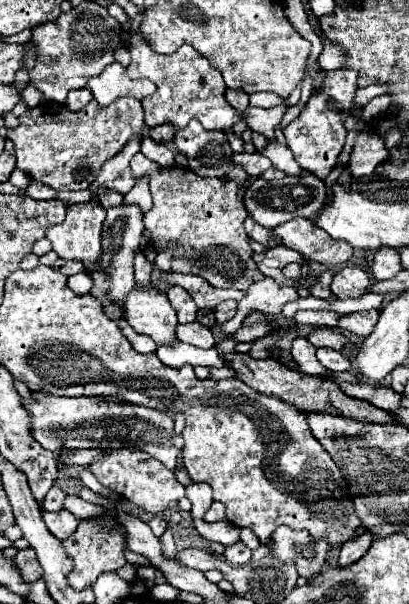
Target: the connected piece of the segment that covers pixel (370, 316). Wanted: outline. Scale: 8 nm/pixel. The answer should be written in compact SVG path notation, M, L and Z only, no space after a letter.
M377 310L343 314L343 316L339 316L339 328L347 330L347 332L353 332L357 336L367 336L375 328L377 318L379 318L379 312Z

